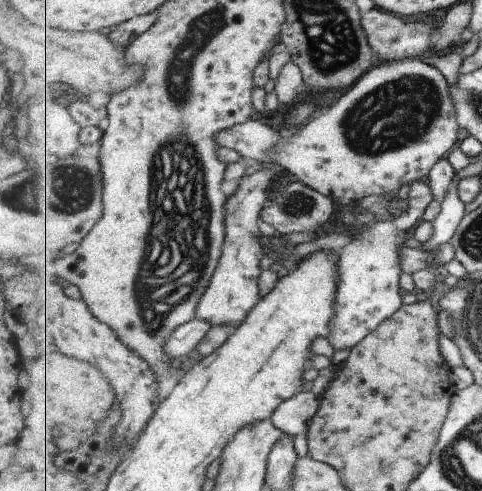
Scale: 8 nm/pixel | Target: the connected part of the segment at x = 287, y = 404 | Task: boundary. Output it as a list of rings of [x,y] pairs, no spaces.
[[[299,392],[291,399],[283,400],[275,415],[271,416],[275,427],[285,432],[294,442],[296,452],[300,456],[309,456],[307,432],[311,420],[319,411],[320,396],[313,392]]]

